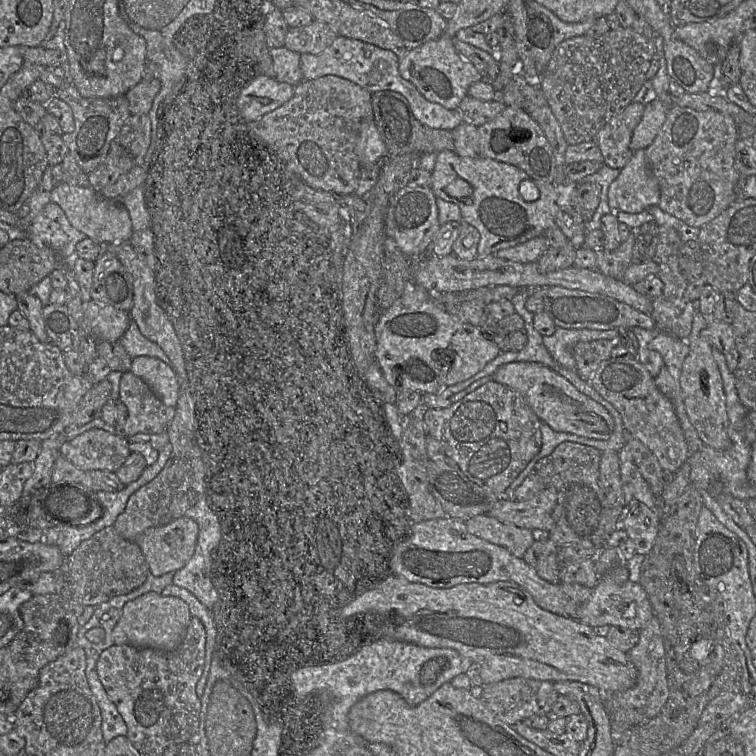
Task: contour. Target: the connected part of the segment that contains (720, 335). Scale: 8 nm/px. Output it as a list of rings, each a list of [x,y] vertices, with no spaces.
[[[709,319],[700,337],[707,340],[714,349],[719,350],[726,359],[728,369],[734,373],[739,360],[732,324]]]

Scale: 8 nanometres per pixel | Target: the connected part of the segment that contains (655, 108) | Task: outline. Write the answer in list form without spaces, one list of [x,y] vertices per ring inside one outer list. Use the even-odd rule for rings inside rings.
[[[659,100],[645,104],[639,124],[633,131],[630,148],[633,152],[652,144],[667,117],[667,107]]]

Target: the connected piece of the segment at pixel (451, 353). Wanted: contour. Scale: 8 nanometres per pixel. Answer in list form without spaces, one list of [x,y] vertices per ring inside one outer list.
[[[413,282],[408,284],[403,295],[390,308],[381,312],[376,324],[376,363],[387,382],[398,392],[438,394],[473,377],[501,352],[477,327],[452,315],[434,294]]]

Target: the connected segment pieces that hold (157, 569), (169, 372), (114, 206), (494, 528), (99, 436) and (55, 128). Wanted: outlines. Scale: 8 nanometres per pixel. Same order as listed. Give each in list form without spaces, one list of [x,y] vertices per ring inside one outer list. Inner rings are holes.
[[[182,517],[163,526],[147,529],[137,540],[149,566],[156,577],[183,568],[195,552],[198,524]]]
[[[138,356],[132,359],[129,371],[141,378],[163,404],[176,406],[179,384],[170,364],[152,356]]]
[[[58,183],[51,192],[51,201],[64,210],[68,220],[77,230],[100,245],[129,241],[132,236],[133,229],[128,210],[120,201],[106,199],[90,186]]]
[[[486,514],[474,516],[465,523],[469,533],[506,548],[518,558],[523,558],[527,549],[538,537],[538,534],[530,529],[500,522]]]
[[[102,429],[88,430],[66,441],[61,454],[83,471],[116,472],[131,454],[128,437]]]
[[[48,112],[36,128],[46,149],[49,165],[52,167],[62,164],[65,157],[70,154],[70,151],[63,140],[65,133],[58,119]]]

